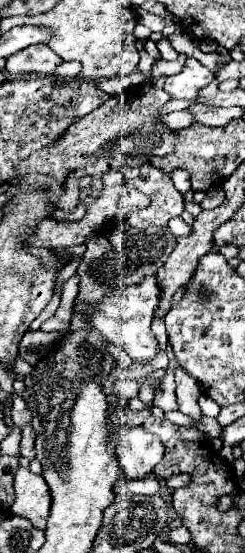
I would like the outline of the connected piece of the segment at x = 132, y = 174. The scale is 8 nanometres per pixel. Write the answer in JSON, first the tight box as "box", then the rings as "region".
{"box":[120,165,184,229],"region":[[[142,165],[142,167],[122,167],[120,173],[126,177],[130,185],[136,189],[144,191],[146,195],[152,197],[152,205],[140,213],[128,215],[128,221],[132,227],[146,229],[146,227],[164,227],[170,217],[182,215],[184,211],[184,197],[182,193],[174,187],[172,179],[168,175],[162,175],[160,169],[152,165]]]}

